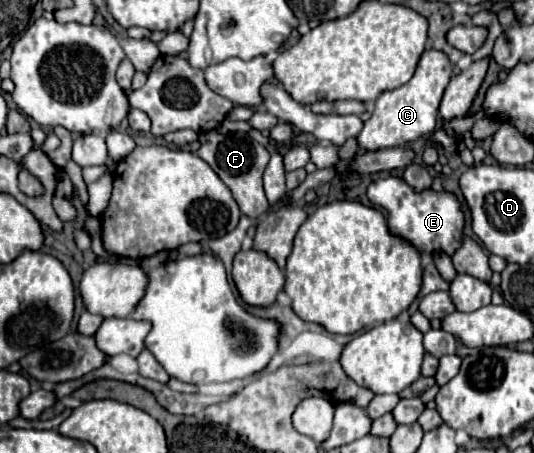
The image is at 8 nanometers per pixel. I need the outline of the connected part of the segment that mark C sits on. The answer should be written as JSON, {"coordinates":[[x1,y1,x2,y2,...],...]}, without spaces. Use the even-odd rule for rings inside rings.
{"coordinates":[[435,48,425,50,413,78,407,84,391,92,383,92,377,98,373,116,365,122,365,128,357,136,359,148,381,150,381,148,391,148,391,146,405,146,411,140,431,134,437,126,437,108,451,80,451,70,453,66,451,66,449,56,445,56,445,52,437,52]]}

